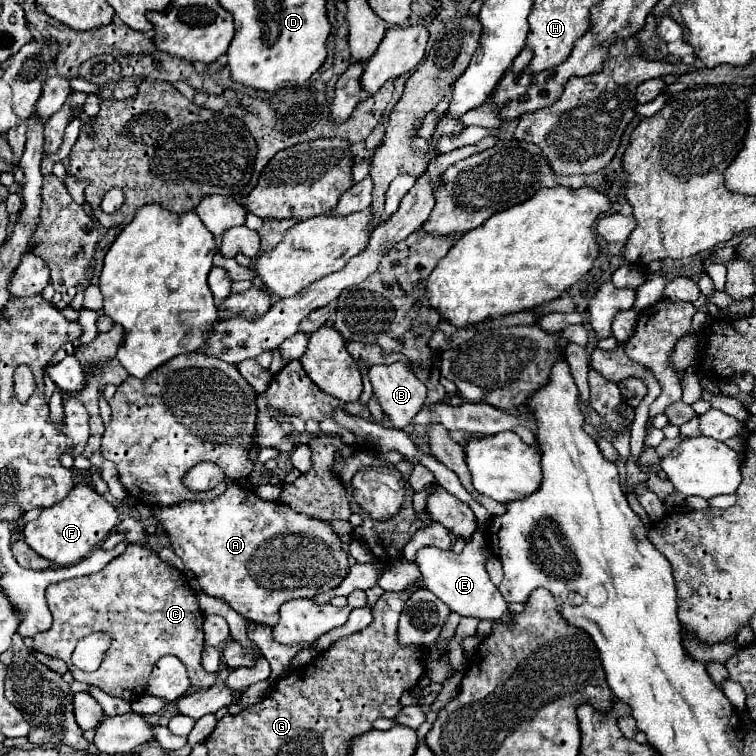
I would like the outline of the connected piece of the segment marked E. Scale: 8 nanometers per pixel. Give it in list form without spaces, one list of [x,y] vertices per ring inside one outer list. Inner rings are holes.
[[[475,531],[471,543],[465,545],[463,553],[457,555],[453,551],[439,551],[437,547],[425,547],[417,555],[419,571],[423,573],[423,585],[431,593],[435,593],[451,611],[463,615],[463,617],[477,617],[487,619],[493,623],[509,625],[513,613],[509,611],[507,601],[501,597],[499,589],[491,583],[489,575],[485,573],[485,561],[487,555],[483,551],[485,547],[485,535],[481,531]]]

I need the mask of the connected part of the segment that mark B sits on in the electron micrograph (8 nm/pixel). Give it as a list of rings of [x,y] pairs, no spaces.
[[[407,363],[373,365],[369,369],[369,379],[383,413],[389,415],[397,429],[405,429],[425,405],[427,387],[415,379]]]

